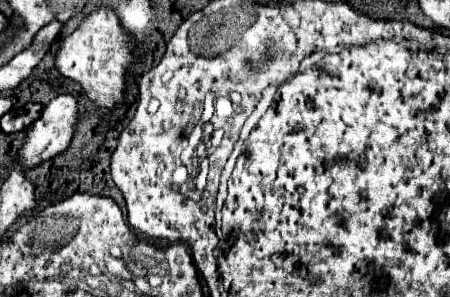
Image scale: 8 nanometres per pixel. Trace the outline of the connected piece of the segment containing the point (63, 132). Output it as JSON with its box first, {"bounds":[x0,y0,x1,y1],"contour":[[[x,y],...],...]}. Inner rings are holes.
{"bounds":[19,94,79,168],"contour":[[[61,94],[53,98],[41,112],[41,116],[31,124],[31,130],[27,134],[27,140],[23,148],[19,150],[19,164],[33,168],[45,160],[51,160],[53,156],[61,154],[63,150],[69,148],[73,140],[75,126],[79,122],[79,98],[75,94]]]}

